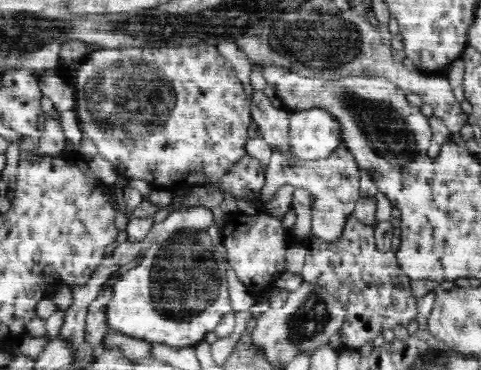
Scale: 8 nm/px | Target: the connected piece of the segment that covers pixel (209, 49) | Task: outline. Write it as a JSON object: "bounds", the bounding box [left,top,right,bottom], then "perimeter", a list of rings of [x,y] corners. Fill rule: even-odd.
{"bounds":[71,42,251,188],"perimeter":[[[213,42],[198,44],[179,45],[169,48],[110,48],[109,50],[87,50],[86,56],[81,63],[73,69],[71,85],[76,92],[75,113],[81,128],[82,134],[86,135],[98,151],[112,162],[118,174],[130,179],[137,178],[146,180],[150,185],[169,187],[189,188],[197,185],[204,185],[209,182],[218,182],[230,166],[236,164],[244,155],[244,144],[248,140],[247,128],[250,123],[251,108],[250,102],[244,93],[244,84],[238,79],[234,67],[223,58]]]}

